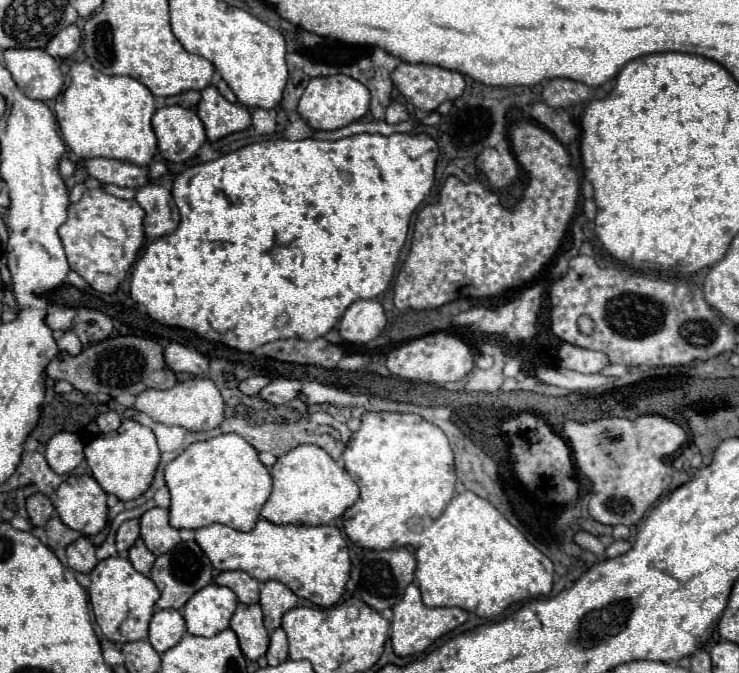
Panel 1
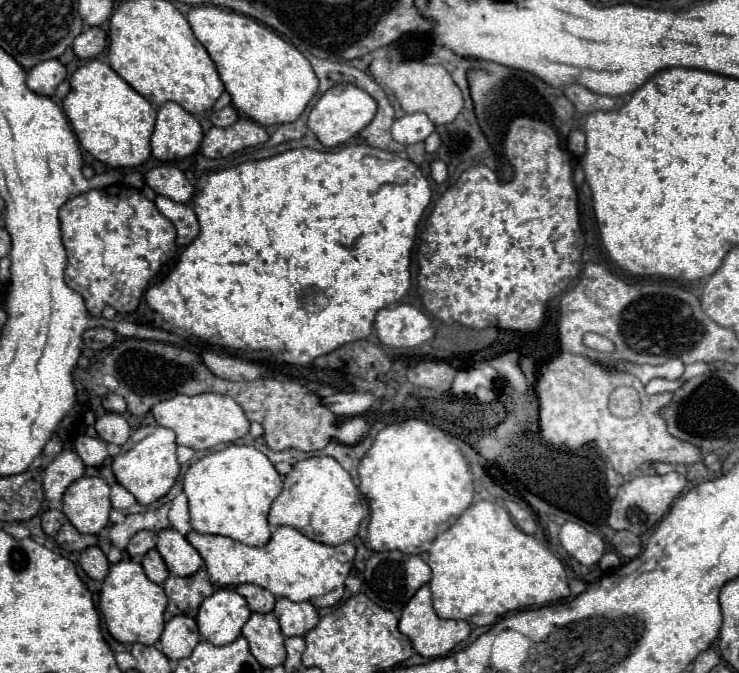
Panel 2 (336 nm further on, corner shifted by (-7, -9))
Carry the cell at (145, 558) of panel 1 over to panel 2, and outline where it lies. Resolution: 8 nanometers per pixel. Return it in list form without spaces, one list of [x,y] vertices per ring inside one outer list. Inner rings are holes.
[[[150,550],[146,556],[144,556],[144,560],[142,560],[142,566],[144,566],[144,570],[146,570],[146,576],[152,580],[152,582],[156,582],[156,584],[162,584],[166,578],[168,578],[168,568],[166,568],[166,564],[164,564],[164,560],[160,558],[160,554],[158,554],[158,550]]]

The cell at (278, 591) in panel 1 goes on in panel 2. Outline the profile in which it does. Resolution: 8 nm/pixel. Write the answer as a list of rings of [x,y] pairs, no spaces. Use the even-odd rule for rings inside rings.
[[[278,598],[274,614],[284,636],[304,636],[318,624],[318,612],[310,602],[290,602],[288,598]]]

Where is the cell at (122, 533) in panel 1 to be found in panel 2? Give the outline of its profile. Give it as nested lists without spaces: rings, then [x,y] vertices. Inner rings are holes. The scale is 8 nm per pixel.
[[[140,530],[132,536],[126,552],[130,556],[138,556],[138,554],[146,554],[148,550],[152,550],[156,546],[156,534],[150,530]]]

